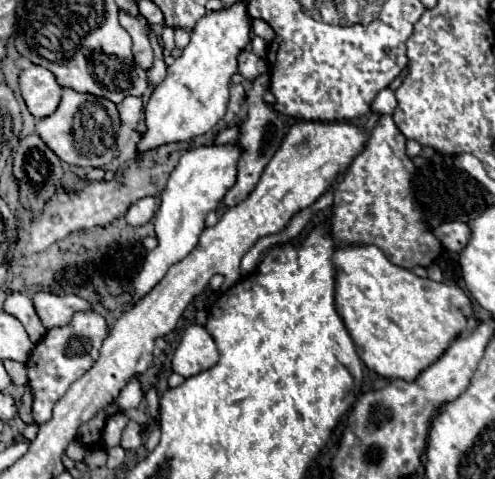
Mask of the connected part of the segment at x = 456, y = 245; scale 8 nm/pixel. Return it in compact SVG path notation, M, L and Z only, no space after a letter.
M444 222L434 228L434 234L450 252L462 252L470 240L470 226L466 222Z

